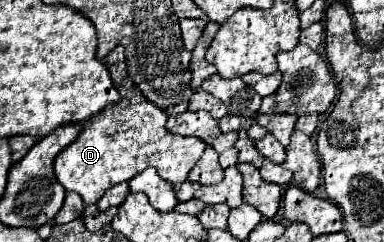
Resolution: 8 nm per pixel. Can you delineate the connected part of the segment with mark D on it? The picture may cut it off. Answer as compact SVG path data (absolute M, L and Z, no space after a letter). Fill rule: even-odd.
M116 46L104 58L104 64L110 72L114 88L120 92L120 102L110 104L102 112L92 116L92 120L84 124L80 136L72 144L68 144L54 160L54 172L58 182L68 192L80 194L84 206L94 204L102 196L102 192L112 188L112 184L126 182L148 166L154 166L160 178L172 184L184 182L206 148L202 140L174 136L166 130L168 114L150 100L146 100L138 86L126 76L122 46Z

